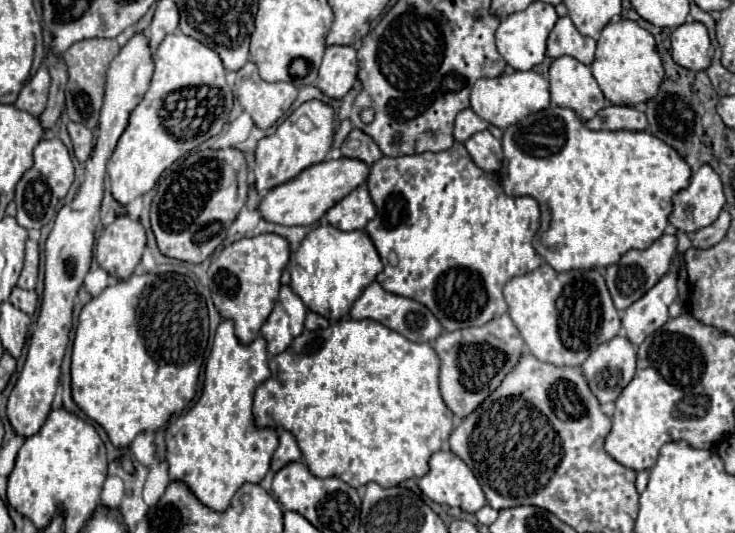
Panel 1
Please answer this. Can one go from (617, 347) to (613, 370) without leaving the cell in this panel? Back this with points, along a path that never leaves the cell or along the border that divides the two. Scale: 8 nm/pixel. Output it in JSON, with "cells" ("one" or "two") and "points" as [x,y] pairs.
{"cells":"one","points":[[616,359]]}

